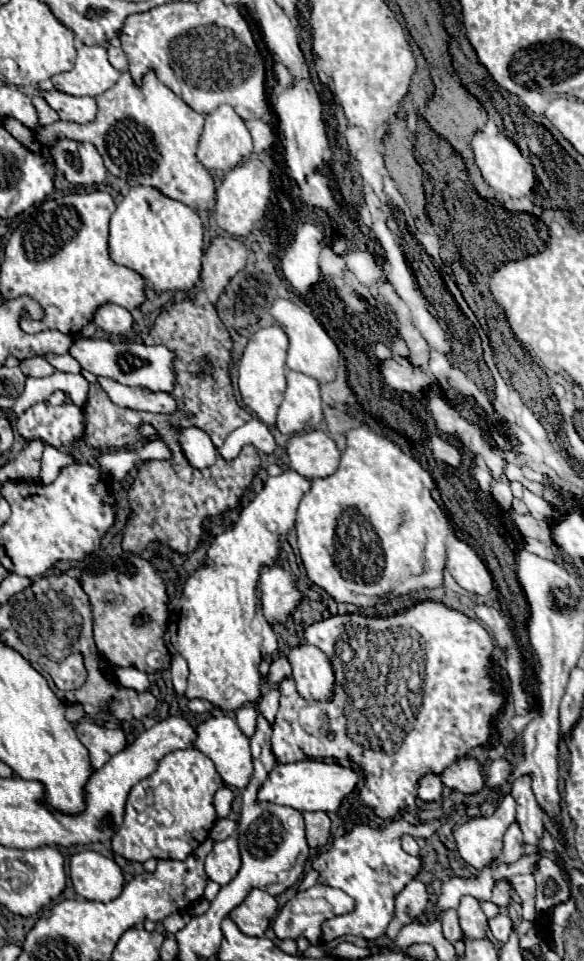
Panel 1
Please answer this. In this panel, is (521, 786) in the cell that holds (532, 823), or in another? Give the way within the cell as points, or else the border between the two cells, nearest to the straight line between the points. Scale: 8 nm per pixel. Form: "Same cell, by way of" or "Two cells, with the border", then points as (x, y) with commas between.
Same cell, by way of (531, 802)

